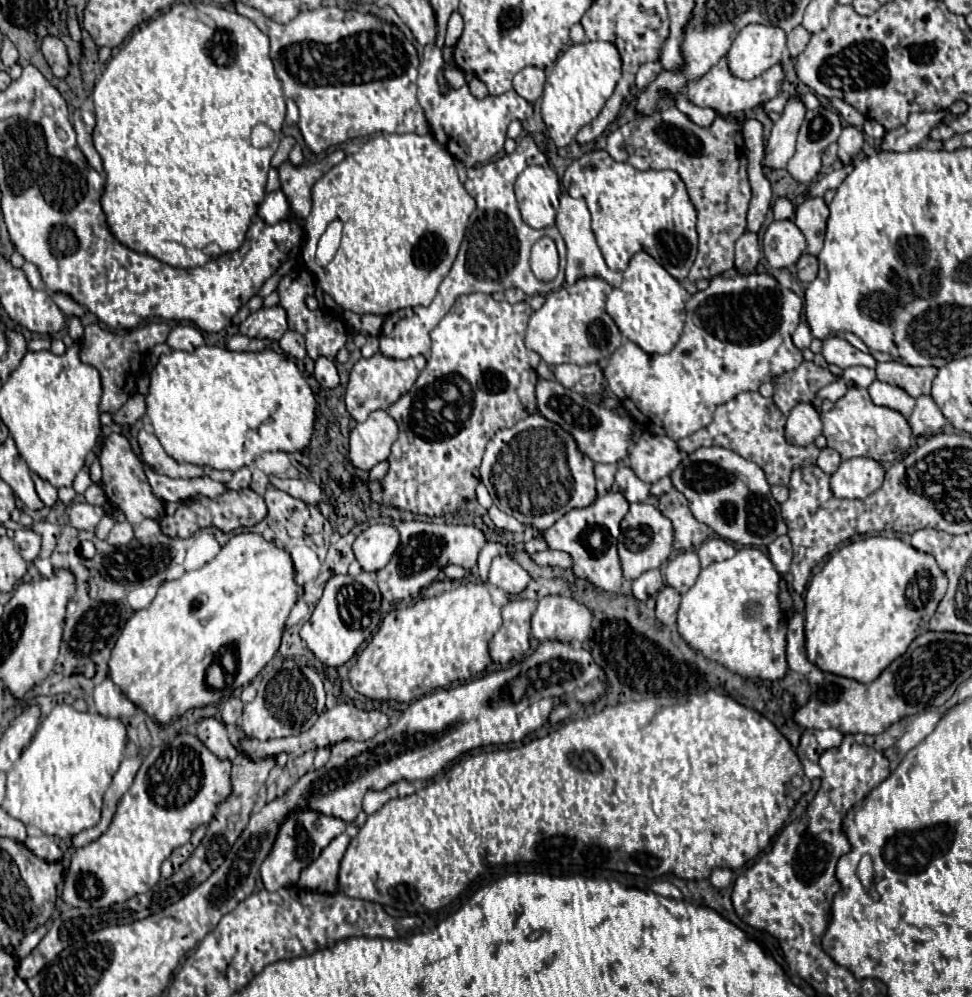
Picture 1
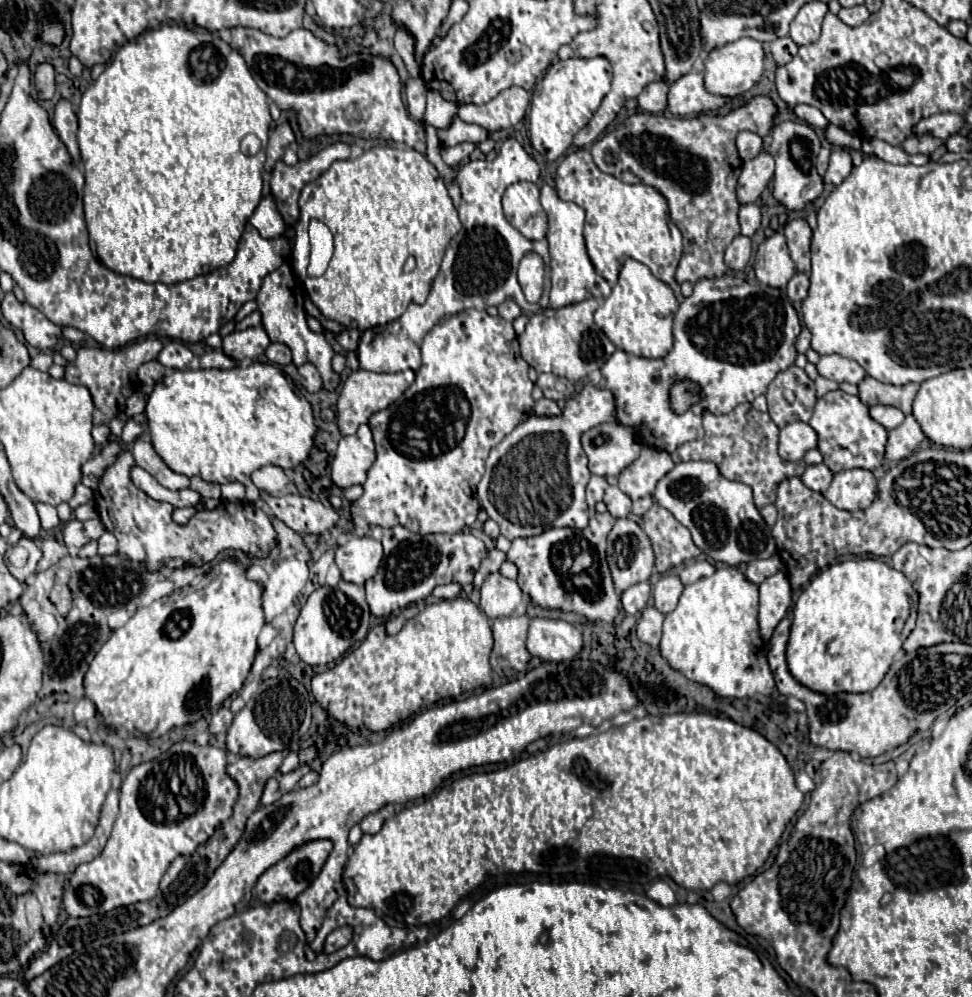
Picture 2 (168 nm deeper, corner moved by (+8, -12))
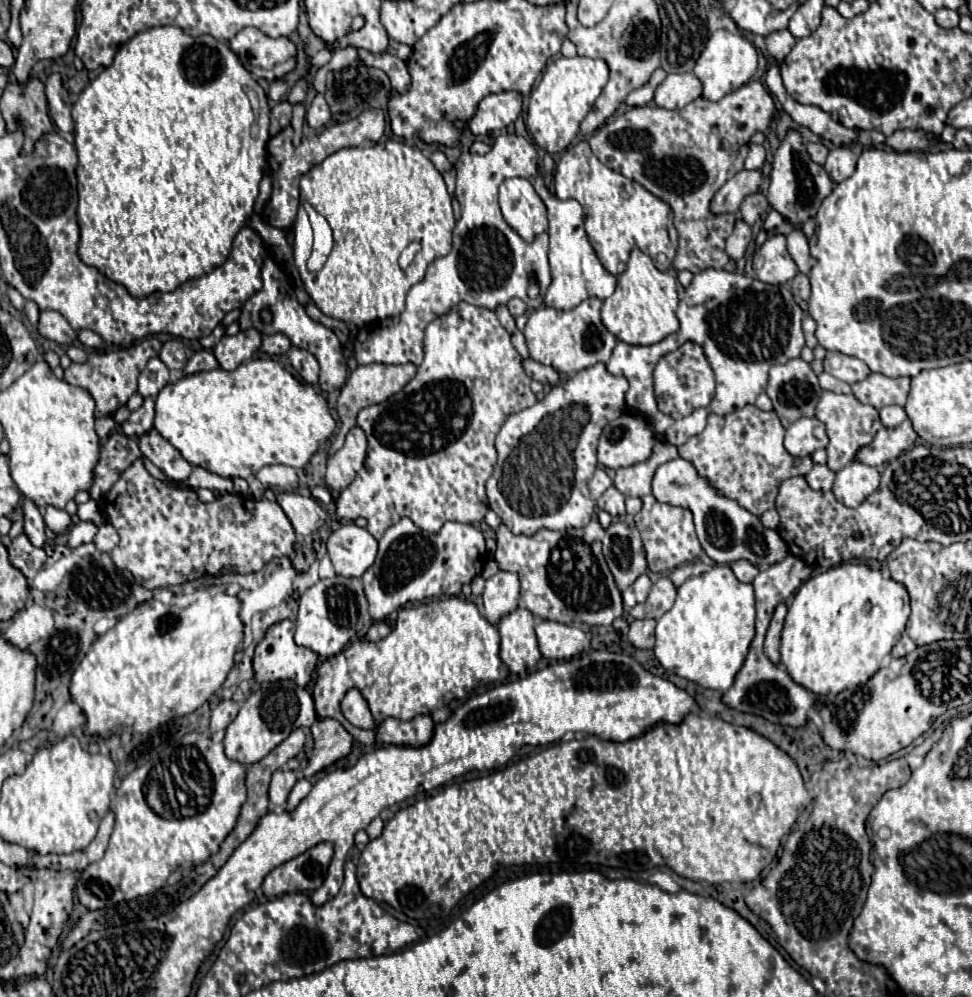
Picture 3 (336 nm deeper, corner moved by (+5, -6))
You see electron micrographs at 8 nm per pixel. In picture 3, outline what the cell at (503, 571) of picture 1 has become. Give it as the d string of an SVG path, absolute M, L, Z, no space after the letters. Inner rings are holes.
M497 572L485 582L483 606L485 618L491 624L497 624L505 614L518 608L520 597L520 580L513 572Z

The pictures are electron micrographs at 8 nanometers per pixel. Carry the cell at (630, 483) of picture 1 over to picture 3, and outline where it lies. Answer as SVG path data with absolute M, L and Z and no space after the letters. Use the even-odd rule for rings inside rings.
M611 486L599 500L597 500L597 508L609 512L611 516L625 516L625 496Z

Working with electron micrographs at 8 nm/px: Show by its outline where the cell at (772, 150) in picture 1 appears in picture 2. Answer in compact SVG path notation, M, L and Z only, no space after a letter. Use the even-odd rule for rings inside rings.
M762 150L756 158L744 162L736 188L740 204L756 202L762 190L772 180L772 176L774 176L774 156L770 156L770 152Z

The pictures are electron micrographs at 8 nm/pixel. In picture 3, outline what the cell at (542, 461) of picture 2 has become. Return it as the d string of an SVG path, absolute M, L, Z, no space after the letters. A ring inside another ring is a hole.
M595 364L577 372L563 384L551 386L541 402L517 414L511 414L505 420L495 440L499 458L493 476L487 480L487 496L489 506L513 534L533 536L541 528L565 530L581 528L591 522L595 514L595 502L591 500L587 482L593 478L593 472L597 468L597 440L605 424L625 412L627 388L629 384L623 376L613 376L607 372L605 364Z

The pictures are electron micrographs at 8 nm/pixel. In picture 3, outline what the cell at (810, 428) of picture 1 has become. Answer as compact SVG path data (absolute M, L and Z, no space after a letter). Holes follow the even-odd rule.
M799 418L785 432L785 448L795 458L811 456L815 450L825 448L827 442L825 424L817 418Z

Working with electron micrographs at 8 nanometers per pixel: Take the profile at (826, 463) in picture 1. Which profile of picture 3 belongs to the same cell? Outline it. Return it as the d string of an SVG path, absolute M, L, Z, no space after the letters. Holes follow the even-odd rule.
M815 464L813 470L805 476L805 480L807 480L807 484L809 484L813 490L831 490L833 480L835 480L835 474L833 474L827 466Z

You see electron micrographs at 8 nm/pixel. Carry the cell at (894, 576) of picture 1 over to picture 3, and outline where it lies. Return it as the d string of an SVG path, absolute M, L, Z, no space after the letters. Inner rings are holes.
M839 564L803 582L781 632L781 662L789 676L823 698L865 684L905 630L905 596L901 584L865 564Z

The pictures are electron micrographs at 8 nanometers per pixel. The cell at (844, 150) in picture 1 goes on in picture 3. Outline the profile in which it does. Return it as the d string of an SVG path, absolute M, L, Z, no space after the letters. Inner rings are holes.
M839 146L839 148L829 152L823 168L831 176L831 180L835 184L839 184L855 172L855 164L857 164L857 156L853 154L853 150L847 148L847 146Z

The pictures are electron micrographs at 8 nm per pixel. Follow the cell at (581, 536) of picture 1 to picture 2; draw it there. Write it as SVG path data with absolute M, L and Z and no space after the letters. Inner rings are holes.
M610 512L604 514L594 514L590 518L590 524L584 530L574 530L574 528L548 528L540 536L532 538L518 538L512 540L512 548L508 550L508 560L518 566L518 586L528 592L530 600L544 606L544 608L560 608L560 610L570 610L582 614L590 622L612 622L618 614L620 606L620 596L614 592L612 576L606 564L606 536L610 528L614 526L616 518L610 516ZM580 552L580 570L572 572L574 566L574 556Z

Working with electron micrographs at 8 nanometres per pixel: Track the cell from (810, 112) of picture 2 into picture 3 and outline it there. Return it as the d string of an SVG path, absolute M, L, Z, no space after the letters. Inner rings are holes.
M747 82L745 86L729 92L719 102L697 98L681 110L665 110L659 106L631 108L629 112L617 116L611 122L605 122L601 128L597 128L593 132L593 136L589 138L589 146L591 146L593 154L605 166L623 174L625 178L639 182L653 196L661 198L663 202L667 202L671 206L673 226L677 228L677 234L679 234L679 246L677 246L677 254L673 258L673 268L677 272L689 270L689 272L697 274L707 268L721 270L729 262L729 256L725 254L725 240L733 232L737 218L733 214L713 216L709 212L709 202L711 202L713 194L731 176L731 164L733 164L735 154L739 152L739 150L729 150L729 148L747 148L751 136L755 132L765 132L773 116L775 116L775 106L773 106L773 98L767 92L767 88L761 82Z

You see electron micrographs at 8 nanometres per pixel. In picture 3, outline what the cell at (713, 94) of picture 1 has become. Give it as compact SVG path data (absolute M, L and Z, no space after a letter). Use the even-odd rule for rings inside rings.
M669 74L655 90L655 104L665 110L683 108L685 104L699 98L701 92L703 86L695 74Z

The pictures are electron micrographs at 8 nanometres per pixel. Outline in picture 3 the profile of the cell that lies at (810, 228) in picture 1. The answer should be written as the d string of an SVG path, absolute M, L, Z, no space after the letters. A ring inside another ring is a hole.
M795 228L789 236L787 236L787 250L791 254L791 258L795 260L799 272L809 274L809 270L813 268L815 260L809 256L809 246L807 246L807 238L803 234L801 228Z

